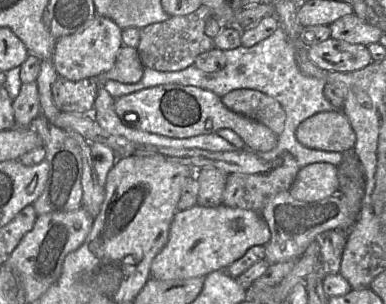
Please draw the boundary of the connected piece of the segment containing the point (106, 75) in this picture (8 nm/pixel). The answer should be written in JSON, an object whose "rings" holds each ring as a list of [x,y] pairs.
{"rings":[[[123,45],[113,67],[99,75],[98,87],[104,87],[107,80],[119,81],[125,84],[134,84],[140,81],[143,76],[144,66],[139,58],[136,48]]]}

